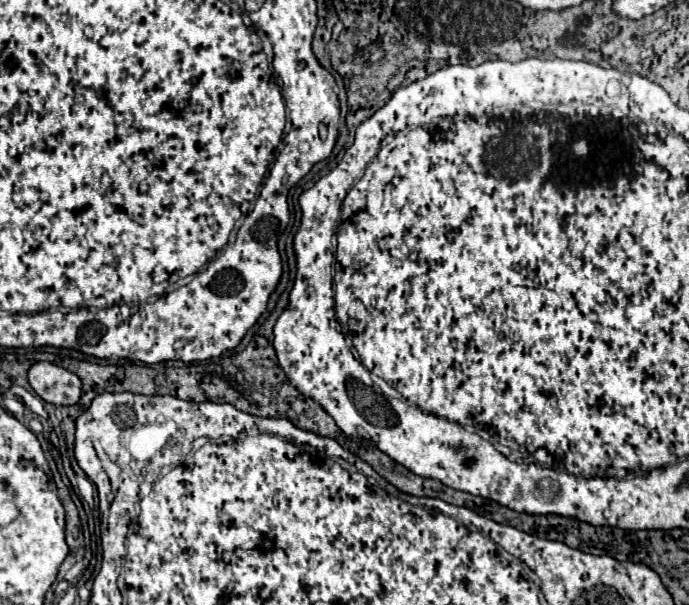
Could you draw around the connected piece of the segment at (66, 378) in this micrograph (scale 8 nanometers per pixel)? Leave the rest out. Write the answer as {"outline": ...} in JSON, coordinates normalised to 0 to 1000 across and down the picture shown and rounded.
{"outline":[[[52,600],[41,617],[41,630],[46,643],[75,669],[110,669],[119,653],[113,620],[78,600]]]}

